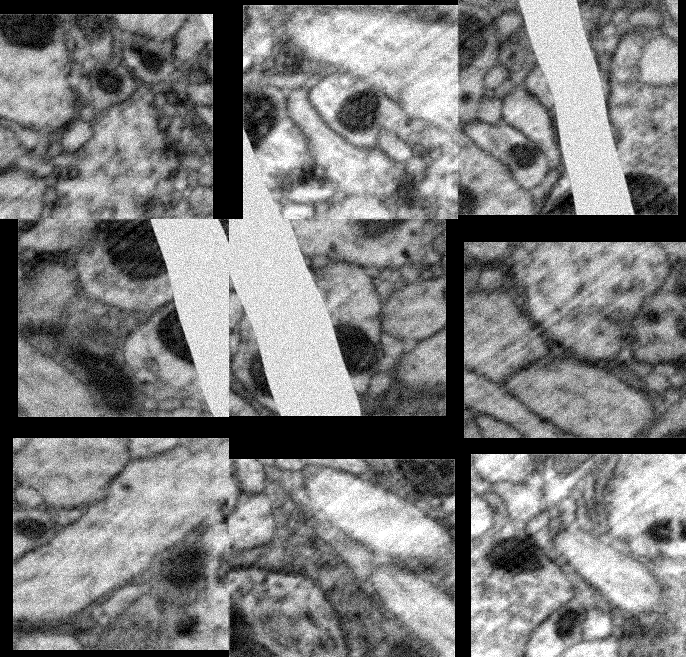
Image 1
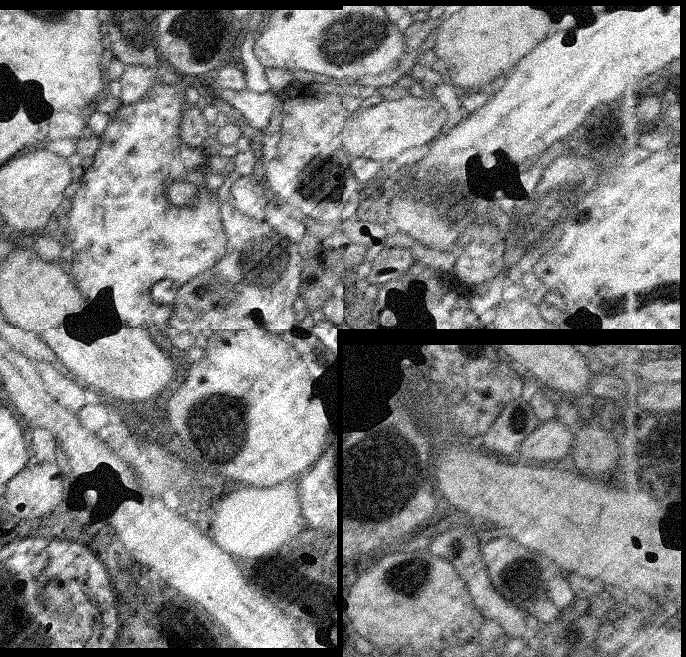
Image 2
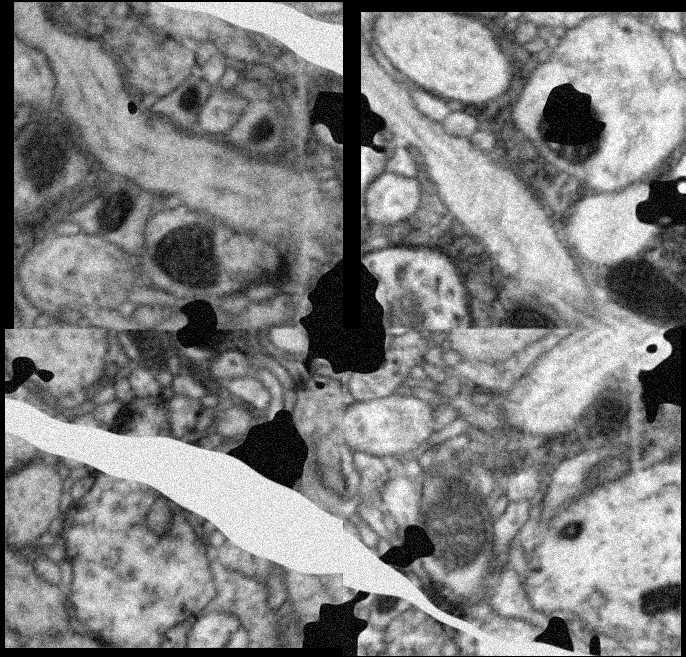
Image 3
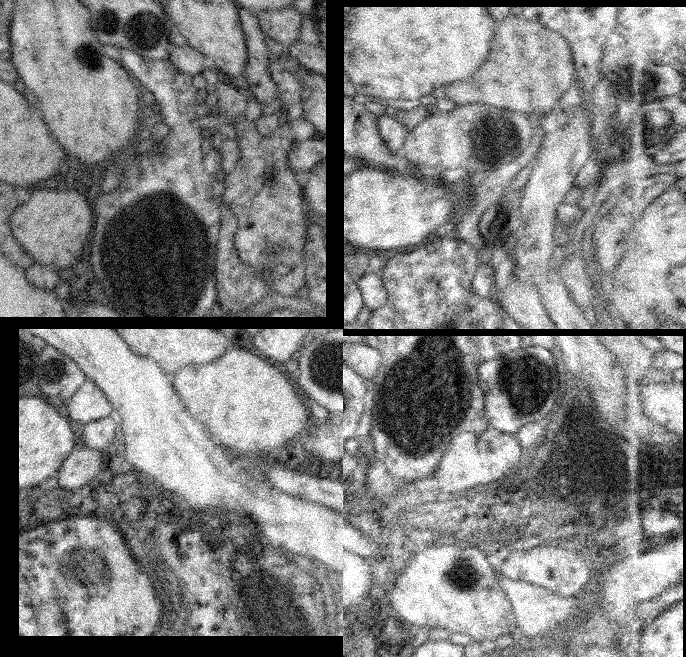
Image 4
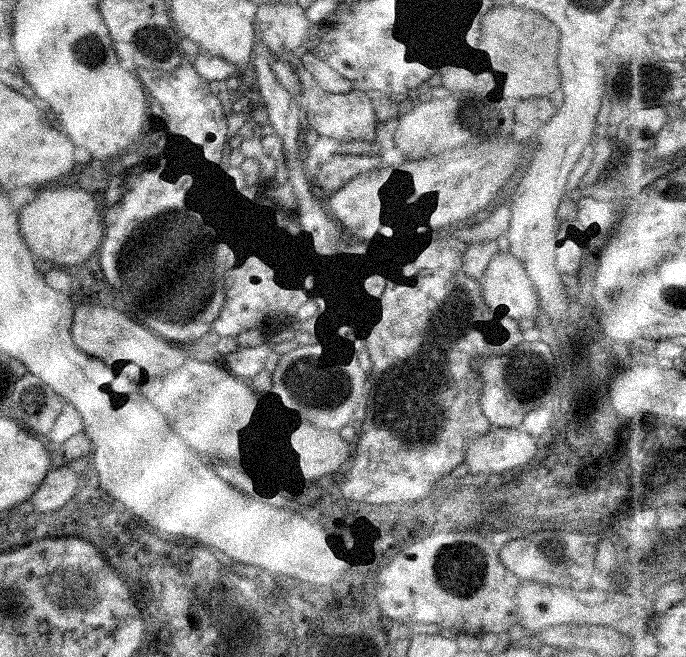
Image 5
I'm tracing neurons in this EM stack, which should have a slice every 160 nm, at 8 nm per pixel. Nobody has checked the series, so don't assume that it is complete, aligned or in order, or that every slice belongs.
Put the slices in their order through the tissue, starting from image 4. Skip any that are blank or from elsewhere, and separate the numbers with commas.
4, 5, 1, 2, 3

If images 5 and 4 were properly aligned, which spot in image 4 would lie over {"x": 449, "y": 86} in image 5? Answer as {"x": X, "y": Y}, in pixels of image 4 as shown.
{"x": 450, "y": 92}

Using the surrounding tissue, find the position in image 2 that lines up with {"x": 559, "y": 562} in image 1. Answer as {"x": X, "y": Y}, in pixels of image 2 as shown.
{"x": 515, "y": 352}

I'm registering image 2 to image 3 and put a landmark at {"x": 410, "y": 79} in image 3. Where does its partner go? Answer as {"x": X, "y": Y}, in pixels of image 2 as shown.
{"x": 52, "y": 362}

